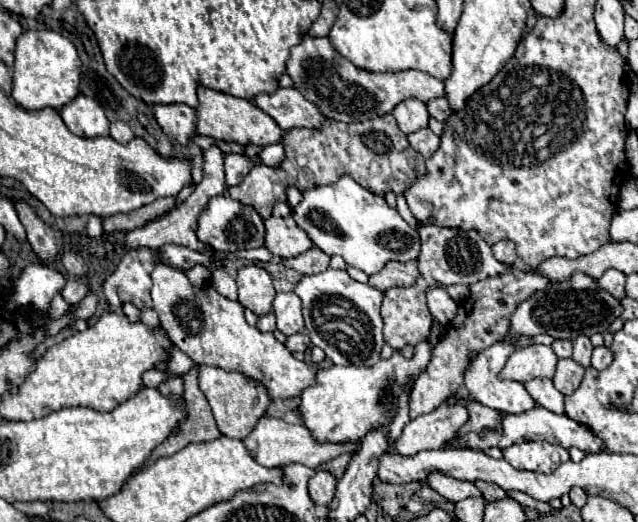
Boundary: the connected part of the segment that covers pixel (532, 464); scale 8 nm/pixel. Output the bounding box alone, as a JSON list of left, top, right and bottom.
[503,442,569,474]

